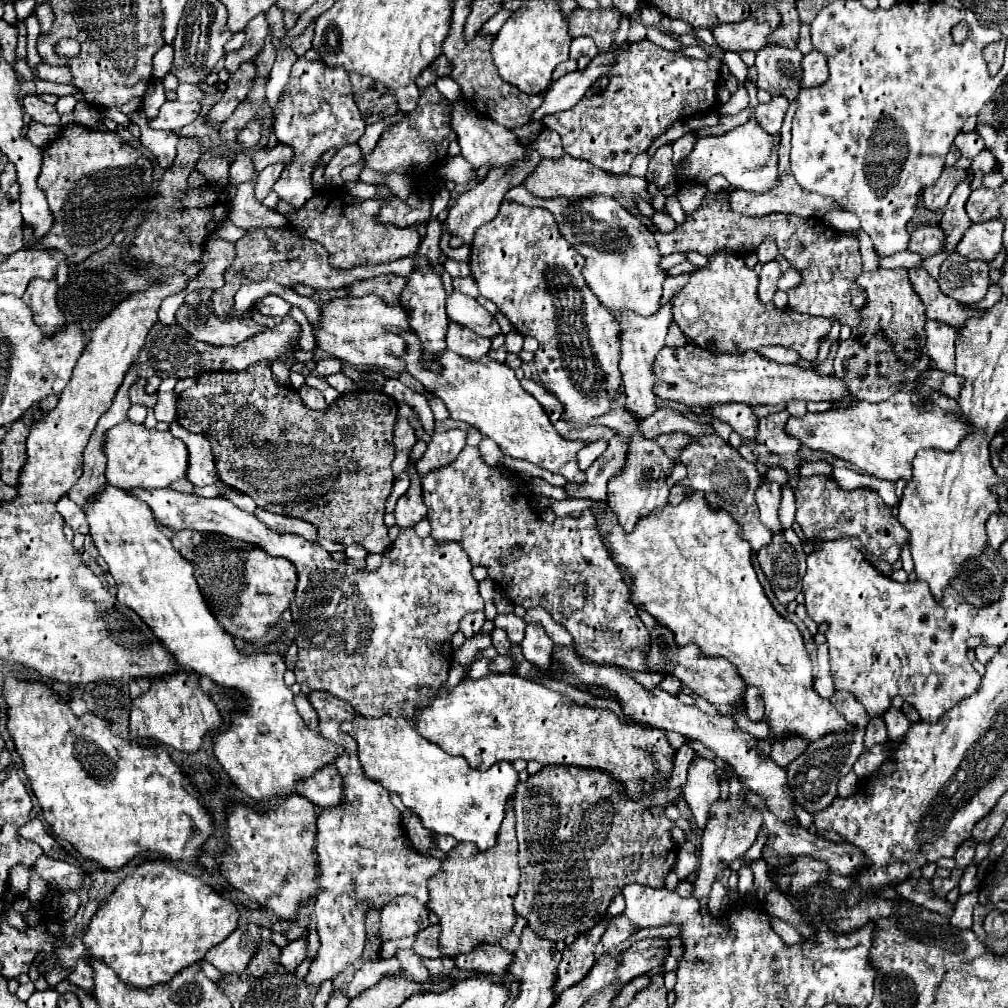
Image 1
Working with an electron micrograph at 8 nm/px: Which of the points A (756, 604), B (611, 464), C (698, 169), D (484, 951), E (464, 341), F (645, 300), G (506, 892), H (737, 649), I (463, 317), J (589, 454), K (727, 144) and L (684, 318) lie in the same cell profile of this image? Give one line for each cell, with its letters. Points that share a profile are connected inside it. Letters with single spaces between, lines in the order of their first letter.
A H
B
C K
D
E
F
G
I
J
L

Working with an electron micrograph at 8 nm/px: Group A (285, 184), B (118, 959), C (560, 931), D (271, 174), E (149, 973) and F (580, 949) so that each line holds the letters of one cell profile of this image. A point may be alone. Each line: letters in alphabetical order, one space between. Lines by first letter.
A
B E
C
D
F

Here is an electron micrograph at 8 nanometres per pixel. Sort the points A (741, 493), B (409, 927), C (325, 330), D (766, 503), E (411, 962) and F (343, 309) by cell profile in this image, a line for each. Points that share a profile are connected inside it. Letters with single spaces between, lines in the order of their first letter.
A
B
C F
D
E

